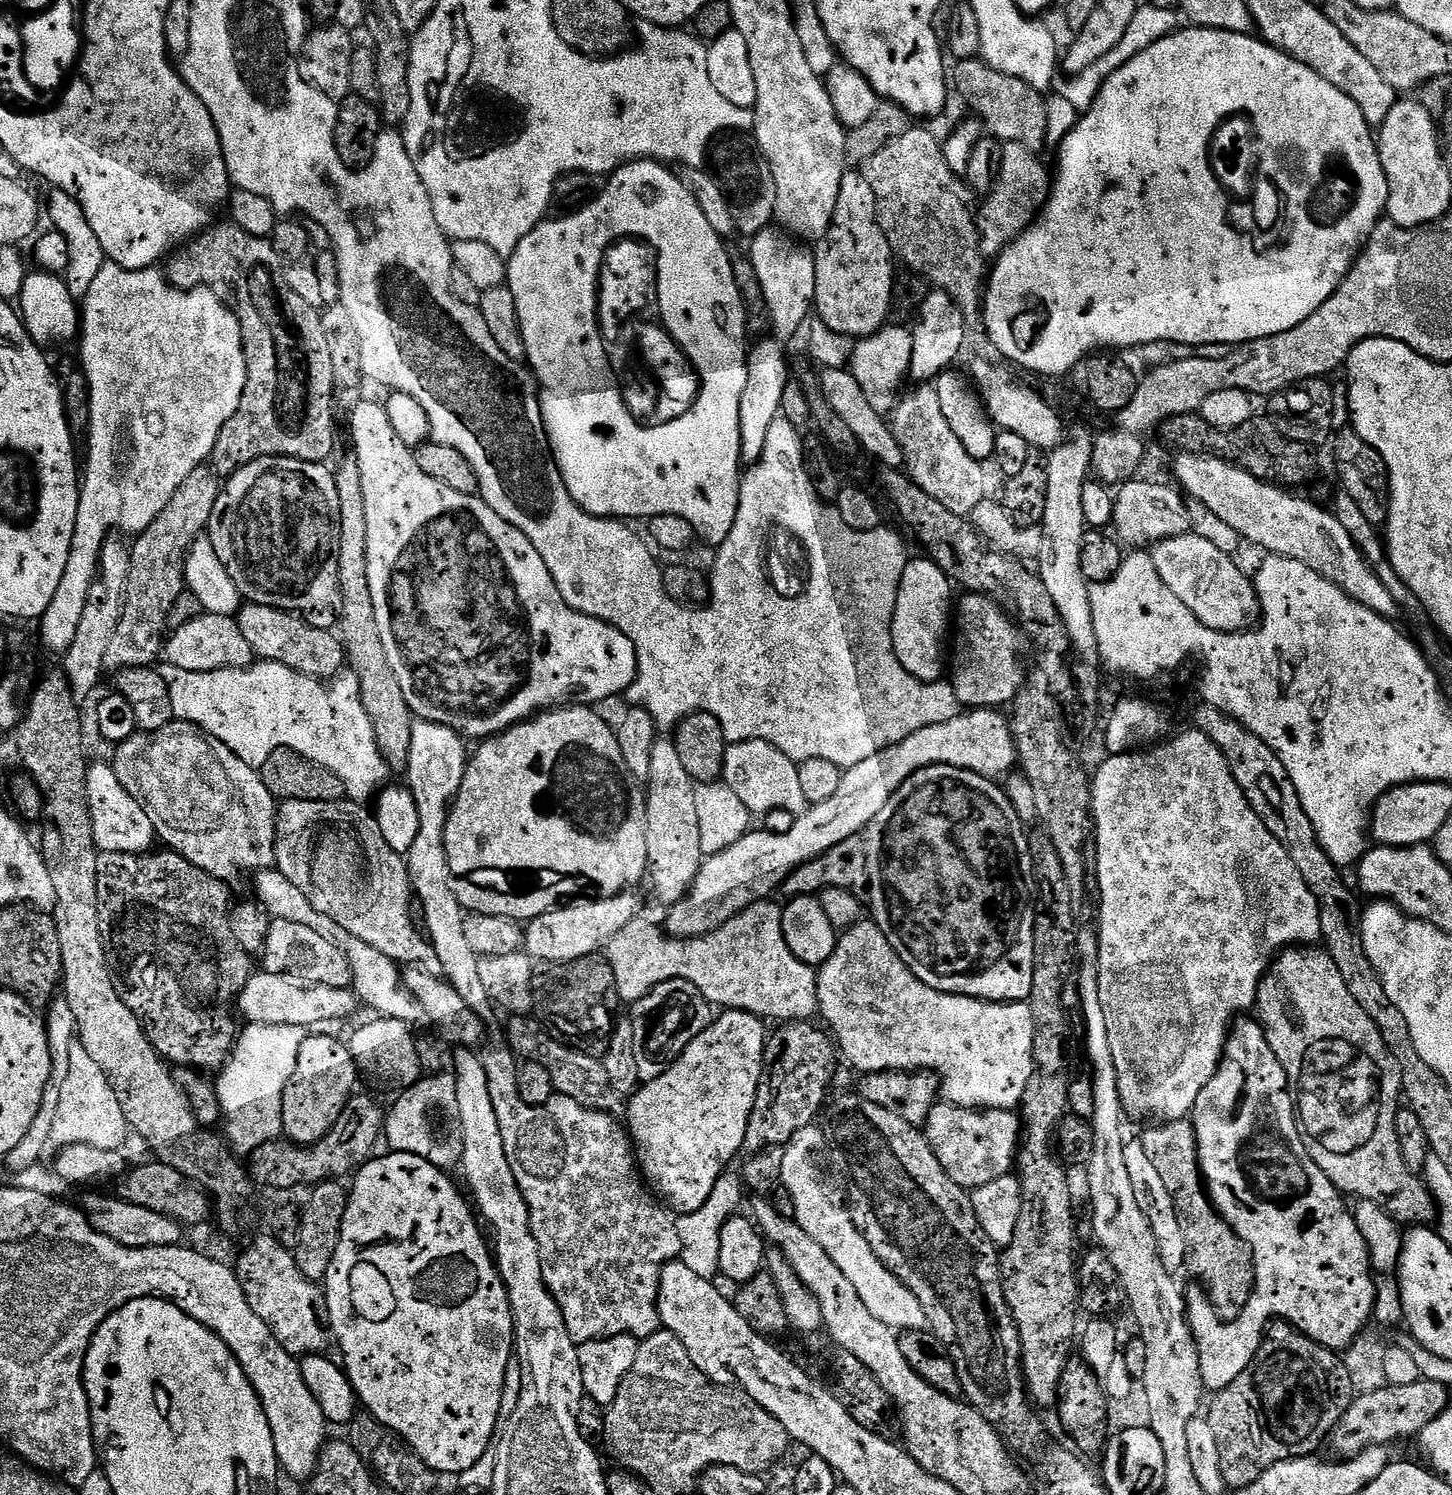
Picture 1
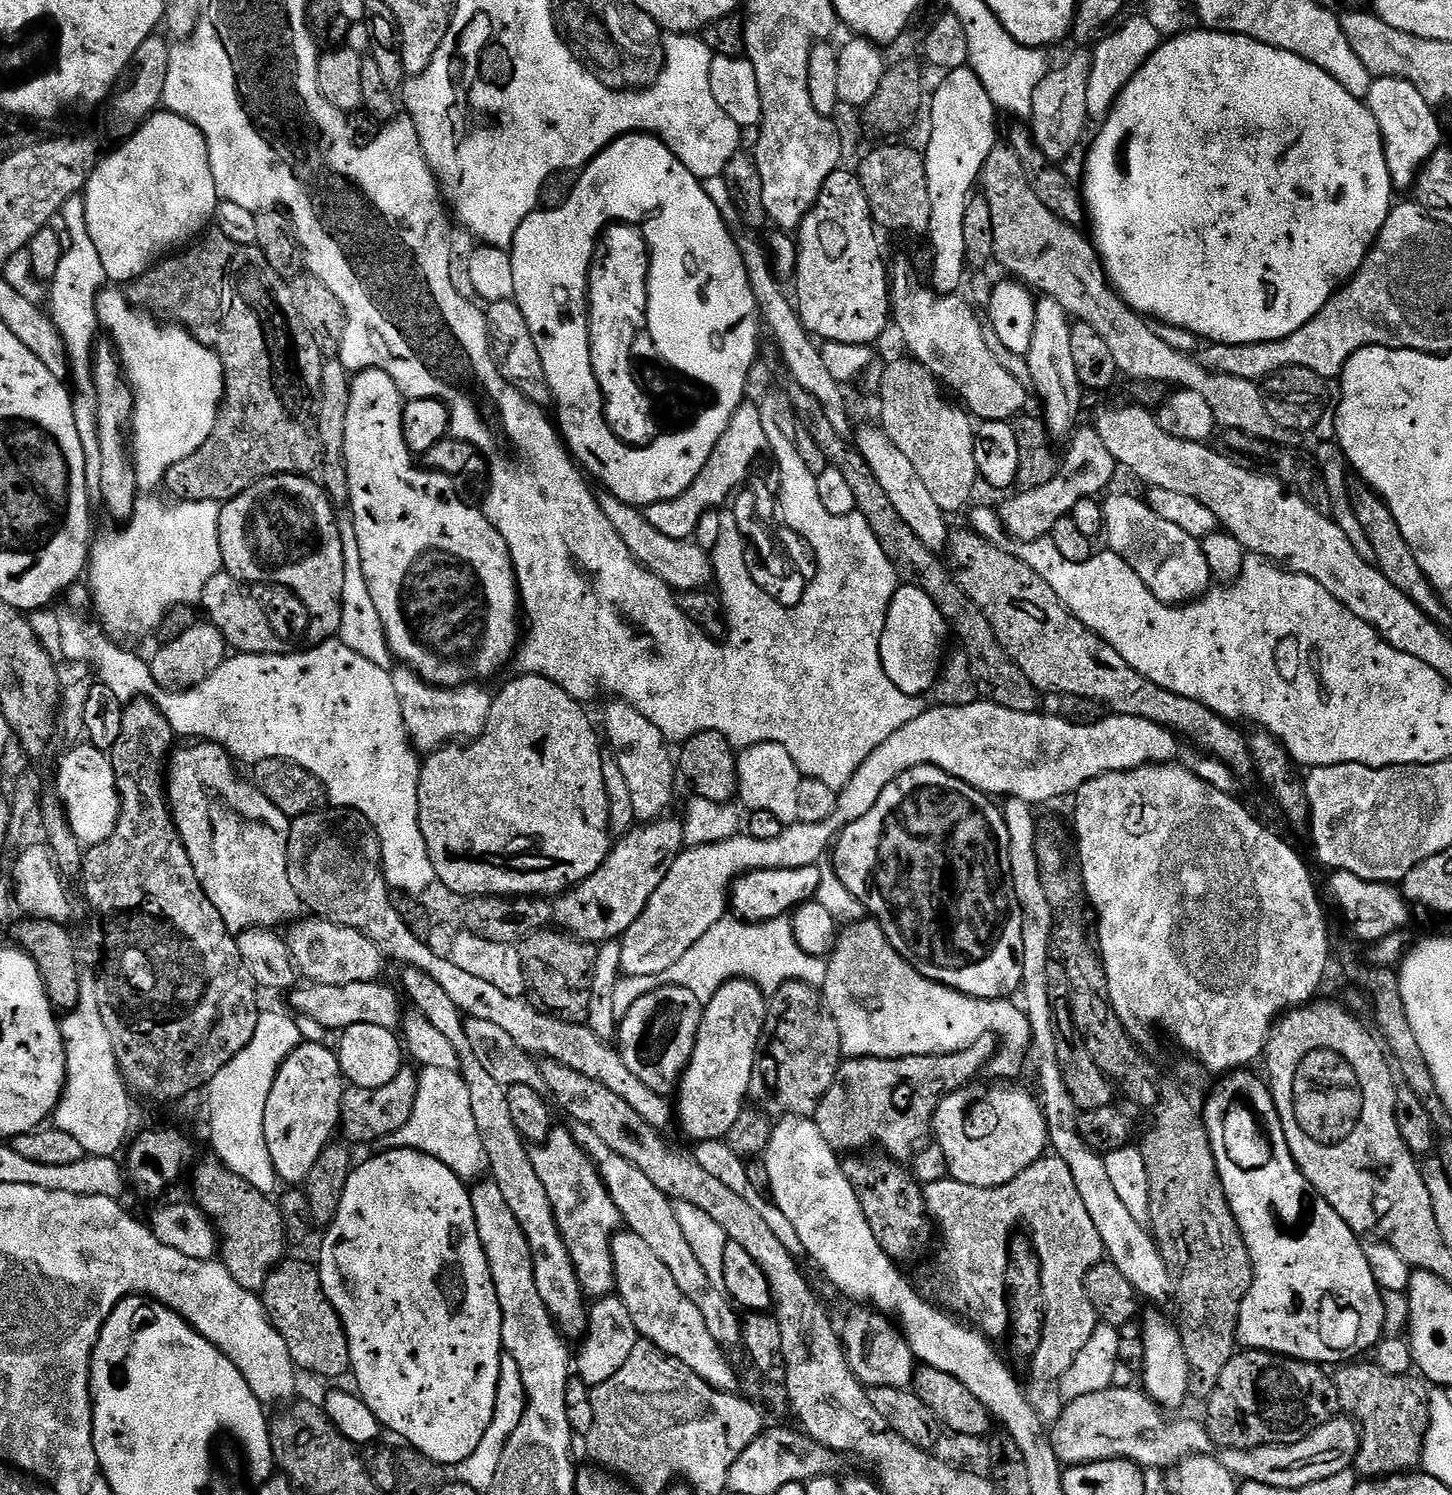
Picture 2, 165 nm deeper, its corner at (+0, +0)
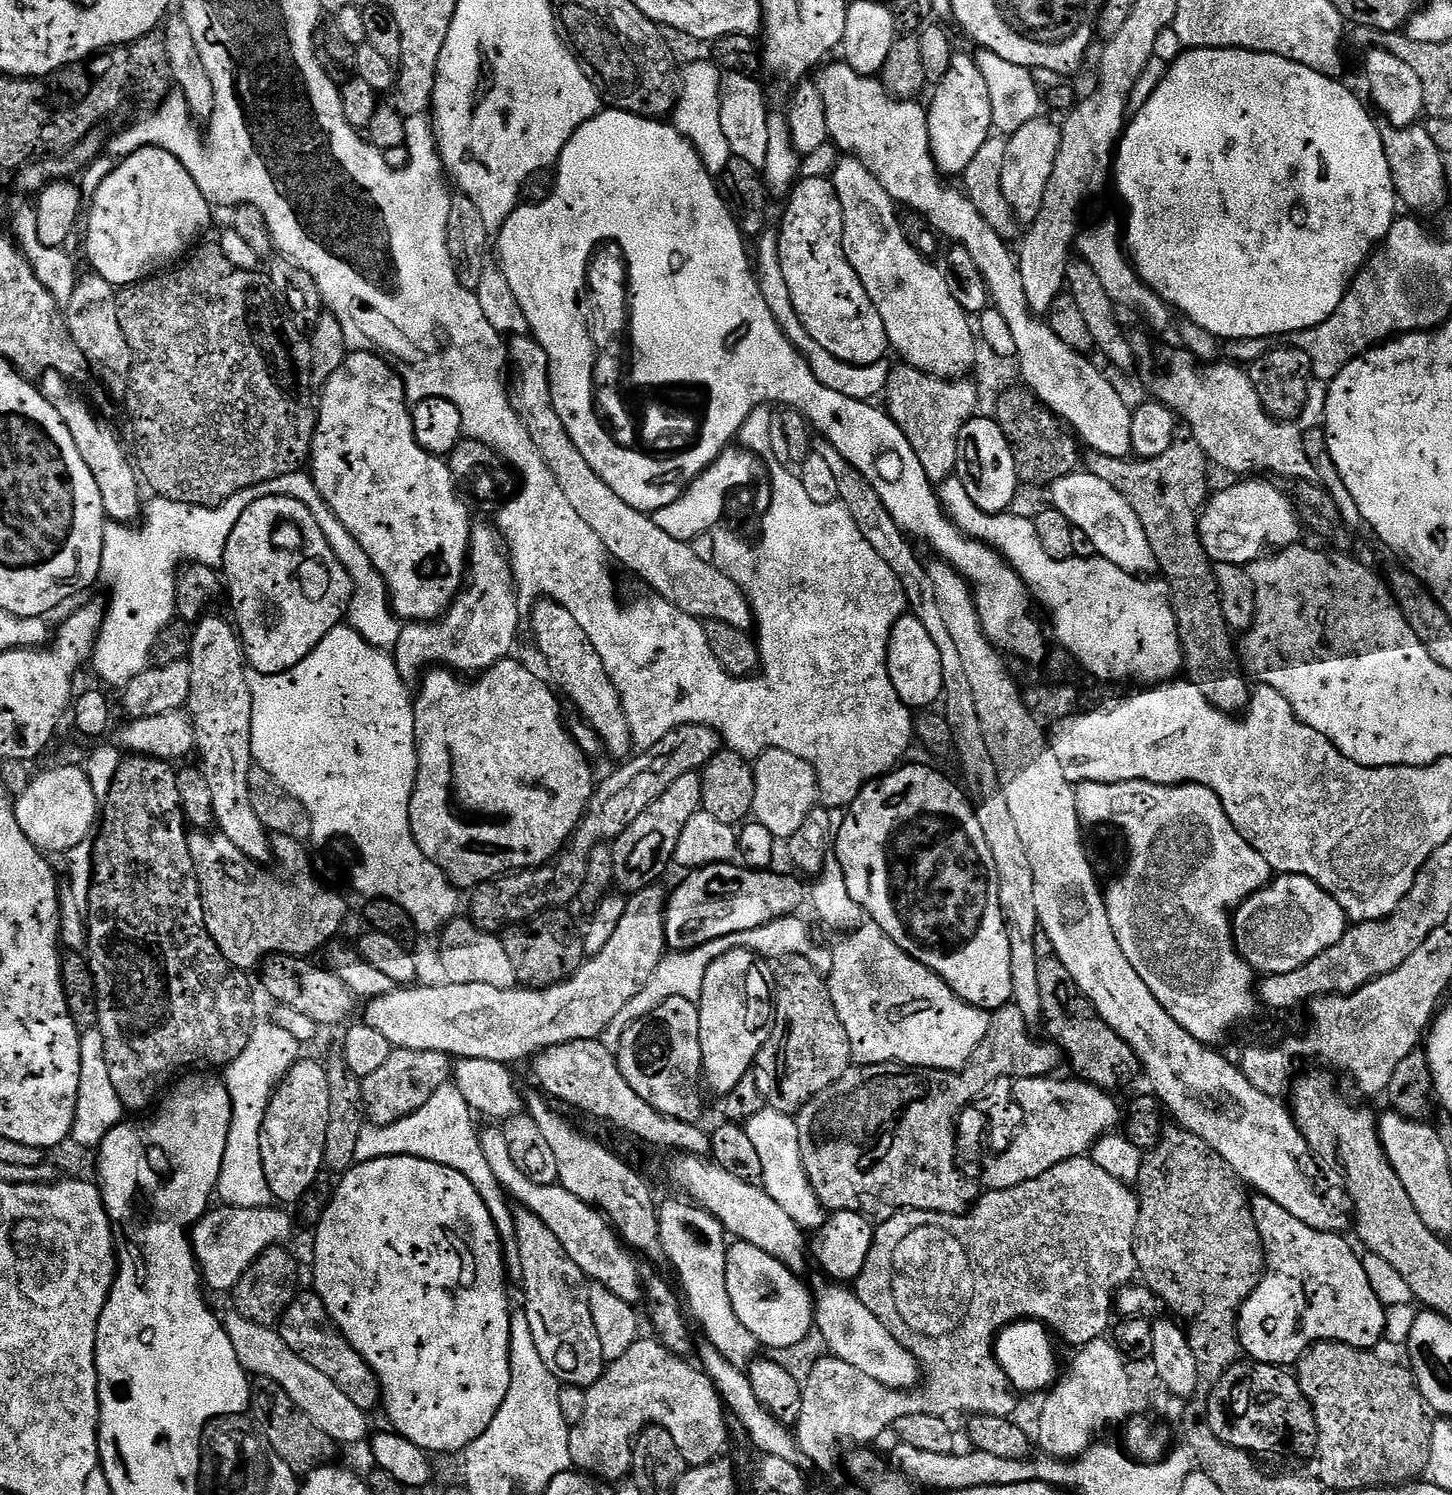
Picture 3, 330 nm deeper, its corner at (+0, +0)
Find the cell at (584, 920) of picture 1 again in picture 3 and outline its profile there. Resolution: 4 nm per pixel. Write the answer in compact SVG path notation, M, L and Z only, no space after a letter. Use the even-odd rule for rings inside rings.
M693 771L682 774L660 798L658 798L644 813L634 818L628 824L627 830L616 837L615 871L625 872L630 879L636 880L640 872L648 872L656 864L659 856L671 857L676 850L676 840L682 834L686 822L694 818L701 811L704 799L702 798L702 782L700 772Z

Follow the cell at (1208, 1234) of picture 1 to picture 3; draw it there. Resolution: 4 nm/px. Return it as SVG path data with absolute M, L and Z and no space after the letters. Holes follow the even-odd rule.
M1189 1135L1184 1148L1172 1144L1169 1148L1157 1146L1145 1155L1144 1165L1140 1171L1138 1181L1138 1199L1140 1201L1140 1213L1138 1214L1138 1226L1136 1227L1136 1267L1143 1283L1147 1285L1150 1291L1156 1293L1168 1308L1172 1307L1174 1311L1181 1312L1184 1316L1189 1316L1193 1320L1192 1328L1187 1329L1188 1345L1192 1347L1192 1353L1196 1356L1196 1377L1200 1383L1200 1388L1211 1390L1215 1388L1216 1383L1226 1374L1226 1370L1232 1367L1241 1359L1242 1349L1240 1347L1240 1334L1236 1331L1236 1321L1240 1318L1240 1311L1245 1307L1248 1295L1257 1291L1261 1275L1265 1269L1264 1249L1260 1243L1260 1235L1256 1229L1256 1219L1252 1217L1252 1208L1248 1204L1249 1193L1245 1185L1238 1182L1235 1170L1232 1169L1219 1154L1209 1149L1208 1145L1200 1139L1199 1136Z

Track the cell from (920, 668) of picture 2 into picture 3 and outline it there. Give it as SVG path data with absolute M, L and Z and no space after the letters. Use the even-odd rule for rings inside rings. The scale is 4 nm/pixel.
M911 614L901 616L891 630L887 646L887 666L891 684L905 705L913 710L926 710L943 697L944 675L941 652L920 619Z

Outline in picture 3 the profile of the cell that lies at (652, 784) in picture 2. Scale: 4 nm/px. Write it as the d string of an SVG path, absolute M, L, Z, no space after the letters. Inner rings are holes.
M540 602L535 605L536 613L532 616L532 628L536 631L536 644L548 663L548 668L560 679L566 695L581 712L583 723L595 730L601 745L612 756L628 758L633 755L634 745L632 730L627 712L620 700L619 690L604 668L598 650L591 644L586 630L578 624L570 610L553 602Z

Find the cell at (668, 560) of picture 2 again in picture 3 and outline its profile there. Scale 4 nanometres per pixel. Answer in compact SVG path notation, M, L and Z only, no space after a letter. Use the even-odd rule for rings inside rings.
M528 334L517 335L513 340L516 341L510 344L510 372L511 375L512 372L516 375L516 381L510 386L514 392L516 389L518 394L517 398L515 392L518 418L525 422L530 436L542 452L546 464L553 471L554 478L558 480L558 486L566 492L571 505L578 510L579 517L601 538L607 553L613 559L615 557L624 564L634 575L641 576L653 588L651 591L657 597L670 601L686 614L697 617L704 622L707 622L706 620L710 620L710 622L720 621L745 630L751 629L754 624L752 606L744 597L744 591L729 576L722 574L715 563L708 561L707 564L692 549L694 547L691 543L670 538L670 535L655 525L651 515L642 513L636 508L631 508L626 502L622 502L622 498L618 498L618 494L614 494L614 490L610 490L610 486L606 486L606 482L602 482L602 478L598 478L598 474L594 474L590 462L586 462L586 458L582 458L582 454L578 454L574 442L570 442L570 434L566 434L566 426L562 426L562 418L558 418L558 410L554 410L548 359L542 346Z

